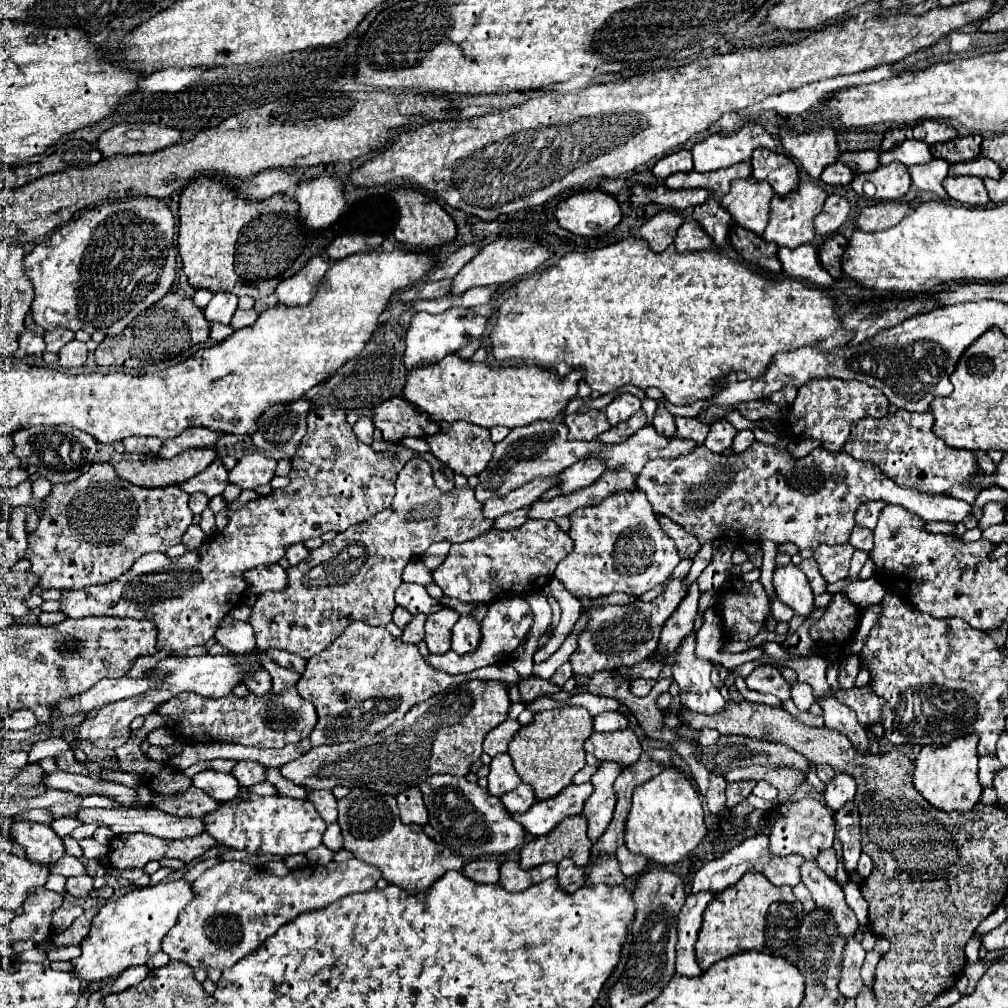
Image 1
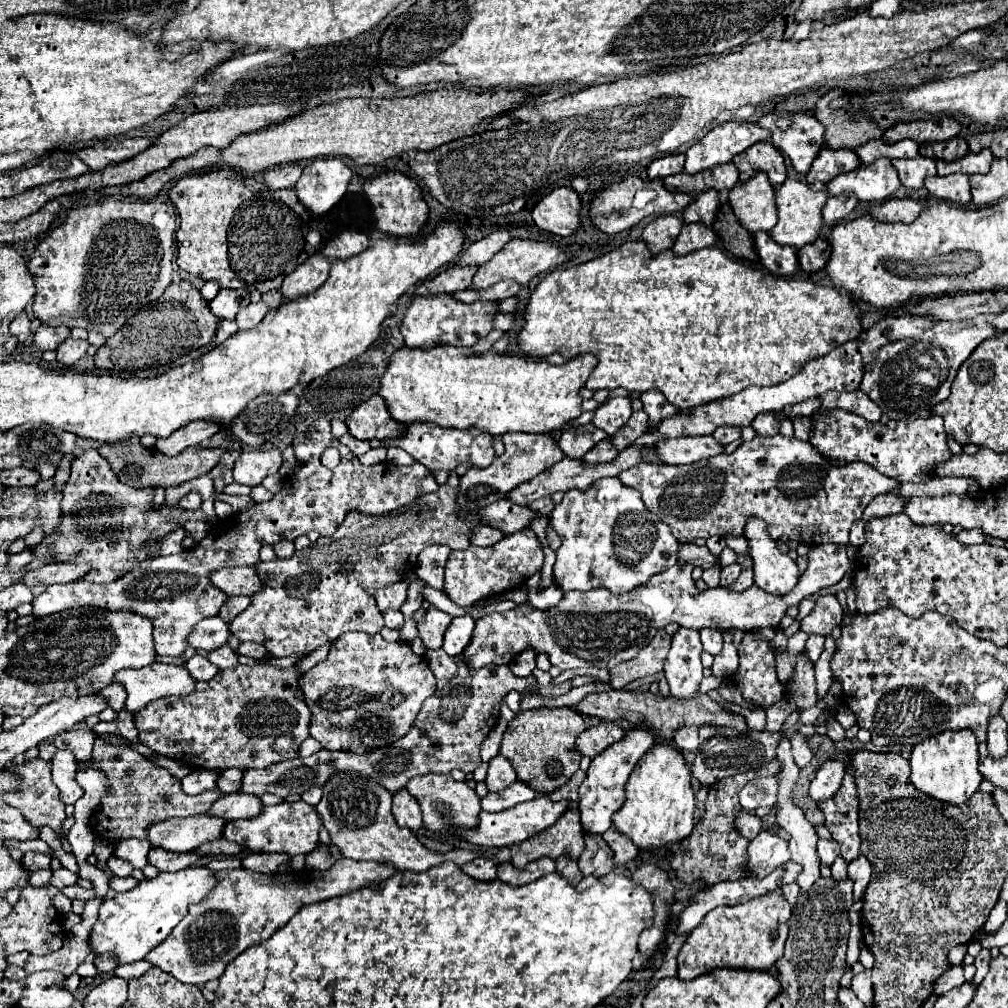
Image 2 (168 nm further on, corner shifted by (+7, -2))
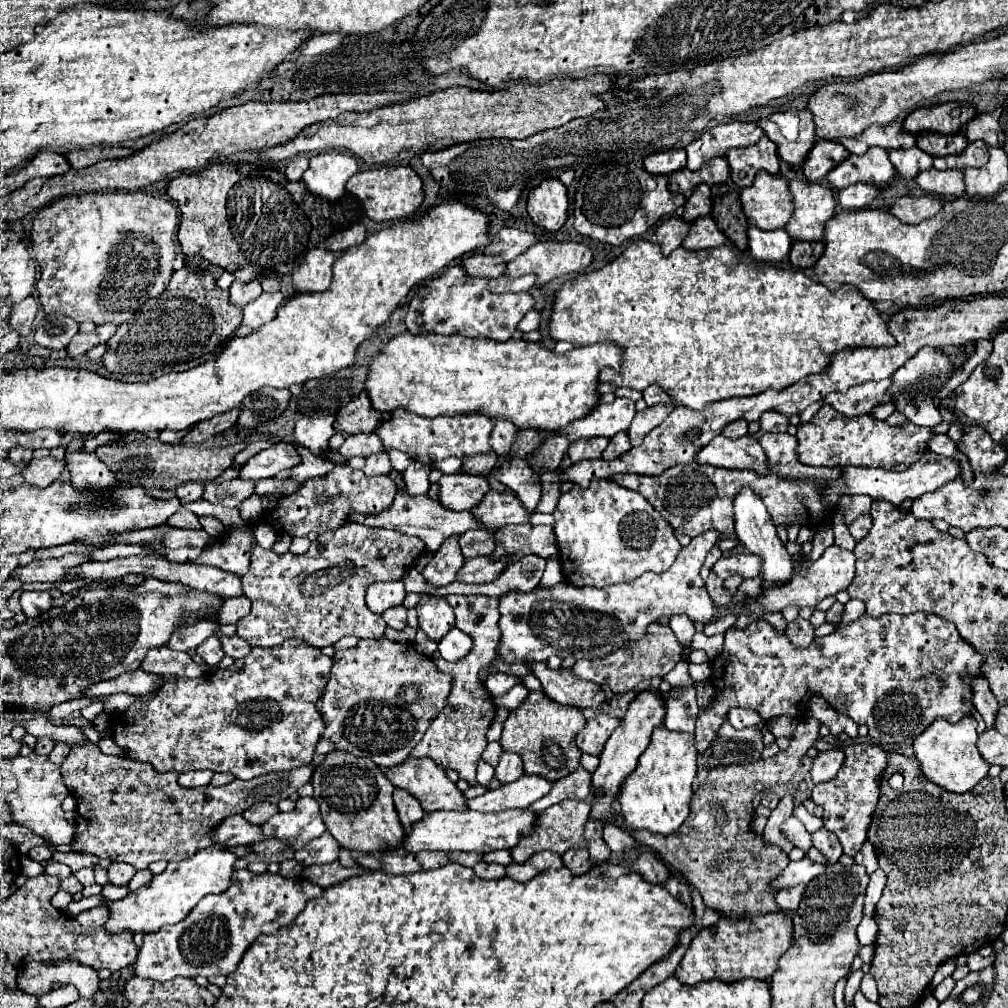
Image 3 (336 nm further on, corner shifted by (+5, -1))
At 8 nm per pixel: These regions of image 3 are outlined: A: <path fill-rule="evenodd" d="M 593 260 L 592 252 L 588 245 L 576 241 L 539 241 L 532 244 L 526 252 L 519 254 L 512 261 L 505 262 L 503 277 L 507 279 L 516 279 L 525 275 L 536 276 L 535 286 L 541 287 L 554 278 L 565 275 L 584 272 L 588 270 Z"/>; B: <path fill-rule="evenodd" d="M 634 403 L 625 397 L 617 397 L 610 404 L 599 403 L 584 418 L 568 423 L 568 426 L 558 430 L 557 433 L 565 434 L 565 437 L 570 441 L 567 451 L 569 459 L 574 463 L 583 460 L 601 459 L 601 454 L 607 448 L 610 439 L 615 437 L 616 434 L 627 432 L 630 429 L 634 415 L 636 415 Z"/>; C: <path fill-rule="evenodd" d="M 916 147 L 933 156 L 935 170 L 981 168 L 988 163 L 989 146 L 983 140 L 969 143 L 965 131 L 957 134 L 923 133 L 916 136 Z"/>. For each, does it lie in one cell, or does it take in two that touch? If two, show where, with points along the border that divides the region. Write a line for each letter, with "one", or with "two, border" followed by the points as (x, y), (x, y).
A: one
B: two, border (609, 439), (604, 436), (581, 437), (570, 443)
C: two, border (969, 143), (959, 153), (934, 157)

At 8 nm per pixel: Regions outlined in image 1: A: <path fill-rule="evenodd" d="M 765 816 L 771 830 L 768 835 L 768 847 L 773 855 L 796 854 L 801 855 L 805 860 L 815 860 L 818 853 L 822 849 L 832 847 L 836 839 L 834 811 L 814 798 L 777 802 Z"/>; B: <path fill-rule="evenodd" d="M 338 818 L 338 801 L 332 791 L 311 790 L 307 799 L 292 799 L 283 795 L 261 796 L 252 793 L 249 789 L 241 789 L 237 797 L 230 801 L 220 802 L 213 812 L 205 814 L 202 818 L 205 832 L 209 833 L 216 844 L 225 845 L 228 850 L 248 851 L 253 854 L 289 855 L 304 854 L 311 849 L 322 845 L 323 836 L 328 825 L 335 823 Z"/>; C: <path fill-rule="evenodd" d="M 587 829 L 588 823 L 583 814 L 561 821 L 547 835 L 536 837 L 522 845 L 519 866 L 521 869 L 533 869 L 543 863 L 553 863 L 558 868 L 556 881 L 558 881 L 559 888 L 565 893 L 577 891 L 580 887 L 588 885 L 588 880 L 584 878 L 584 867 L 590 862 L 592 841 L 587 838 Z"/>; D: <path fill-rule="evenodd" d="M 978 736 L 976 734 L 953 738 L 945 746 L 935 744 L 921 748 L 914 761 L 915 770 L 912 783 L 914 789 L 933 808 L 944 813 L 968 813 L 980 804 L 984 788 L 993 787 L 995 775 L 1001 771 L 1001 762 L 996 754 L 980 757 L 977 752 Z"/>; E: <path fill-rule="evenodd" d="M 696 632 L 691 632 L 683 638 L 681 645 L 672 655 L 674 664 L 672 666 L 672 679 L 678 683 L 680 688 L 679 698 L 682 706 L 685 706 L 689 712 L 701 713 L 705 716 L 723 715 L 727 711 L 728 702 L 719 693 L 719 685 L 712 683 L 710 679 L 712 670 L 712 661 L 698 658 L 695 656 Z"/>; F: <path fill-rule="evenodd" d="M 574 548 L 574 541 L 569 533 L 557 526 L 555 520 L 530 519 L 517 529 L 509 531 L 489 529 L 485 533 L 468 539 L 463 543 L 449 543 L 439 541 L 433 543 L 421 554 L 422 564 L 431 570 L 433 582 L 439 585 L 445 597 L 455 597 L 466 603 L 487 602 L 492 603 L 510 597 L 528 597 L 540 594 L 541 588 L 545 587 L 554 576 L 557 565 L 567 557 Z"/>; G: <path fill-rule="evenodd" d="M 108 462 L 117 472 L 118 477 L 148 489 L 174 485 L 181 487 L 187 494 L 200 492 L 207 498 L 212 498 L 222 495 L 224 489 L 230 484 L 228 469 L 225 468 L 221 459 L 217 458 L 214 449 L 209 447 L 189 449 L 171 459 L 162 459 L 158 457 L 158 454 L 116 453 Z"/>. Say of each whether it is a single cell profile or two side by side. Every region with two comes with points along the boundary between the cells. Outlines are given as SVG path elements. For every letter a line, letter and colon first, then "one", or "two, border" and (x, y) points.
A: one
B: two, border (308, 798), (318, 812), (327, 826)
C: two, border (557, 865), (567, 856), (574, 864), (583, 867)
D: two, border (980, 757), (977, 760), (977, 779), (984, 787)
E: one
F: two, border (452, 544), (444, 559), (431, 570)
G: two, border (216, 457), (204, 469), (177, 485)

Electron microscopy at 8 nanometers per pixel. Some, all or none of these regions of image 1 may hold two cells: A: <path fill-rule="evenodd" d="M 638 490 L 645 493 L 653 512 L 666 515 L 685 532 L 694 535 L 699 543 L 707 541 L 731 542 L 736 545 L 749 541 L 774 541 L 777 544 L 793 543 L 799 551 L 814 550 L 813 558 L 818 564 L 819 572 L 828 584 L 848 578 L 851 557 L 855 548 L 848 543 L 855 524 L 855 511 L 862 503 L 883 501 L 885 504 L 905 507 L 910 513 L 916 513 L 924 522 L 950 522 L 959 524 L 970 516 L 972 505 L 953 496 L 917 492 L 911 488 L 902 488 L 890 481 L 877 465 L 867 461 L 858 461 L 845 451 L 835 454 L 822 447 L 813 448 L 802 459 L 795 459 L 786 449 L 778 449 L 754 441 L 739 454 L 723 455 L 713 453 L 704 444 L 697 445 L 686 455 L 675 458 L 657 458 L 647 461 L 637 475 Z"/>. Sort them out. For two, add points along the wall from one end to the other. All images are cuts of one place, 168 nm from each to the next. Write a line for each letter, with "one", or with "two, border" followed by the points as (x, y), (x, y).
A: two, border (847, 542), (832, 545), (822, 543), (813, 549)

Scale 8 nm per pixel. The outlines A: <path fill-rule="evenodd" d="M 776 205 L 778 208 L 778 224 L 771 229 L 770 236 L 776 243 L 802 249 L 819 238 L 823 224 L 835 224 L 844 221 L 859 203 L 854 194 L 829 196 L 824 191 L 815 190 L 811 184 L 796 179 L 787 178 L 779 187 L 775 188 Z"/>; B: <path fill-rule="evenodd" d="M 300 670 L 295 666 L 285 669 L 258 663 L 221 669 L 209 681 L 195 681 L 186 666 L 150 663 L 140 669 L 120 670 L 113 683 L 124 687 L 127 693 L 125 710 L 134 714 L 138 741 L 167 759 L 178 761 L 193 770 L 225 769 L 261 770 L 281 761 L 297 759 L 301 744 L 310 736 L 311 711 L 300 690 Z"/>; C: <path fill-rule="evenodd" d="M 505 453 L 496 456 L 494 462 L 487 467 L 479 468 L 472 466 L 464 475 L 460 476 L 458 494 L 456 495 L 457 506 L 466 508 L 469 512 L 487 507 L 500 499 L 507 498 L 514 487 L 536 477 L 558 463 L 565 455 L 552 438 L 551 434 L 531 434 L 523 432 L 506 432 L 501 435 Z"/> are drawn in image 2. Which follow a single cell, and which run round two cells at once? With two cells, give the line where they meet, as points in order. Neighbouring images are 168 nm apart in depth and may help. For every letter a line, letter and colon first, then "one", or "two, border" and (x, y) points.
A: two, border (829, 196), (822, 208), (824, 223)
B: two, border (197, 681), (188, 694), (156, 698), (133, 713)
C: one

